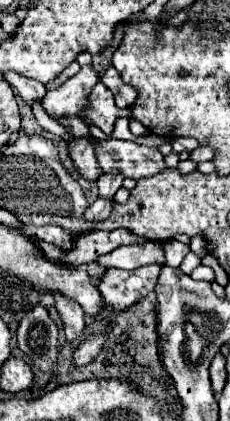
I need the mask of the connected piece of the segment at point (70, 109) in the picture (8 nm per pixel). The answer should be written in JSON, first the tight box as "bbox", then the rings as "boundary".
{"bbox":[42,66,98,120],"boundary":[[[82,66],[80,72],[68,78],[60,88],[48,90],[42,98],[42,108],[54,120],[66,116],[82,116],[88,110],[88,94],[98,82],[98,70],[94,66]]]}

